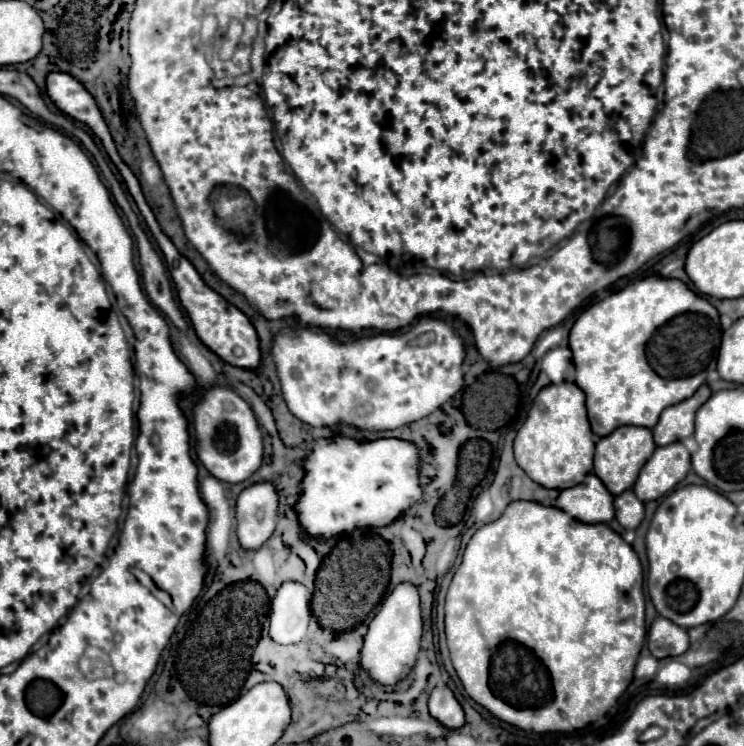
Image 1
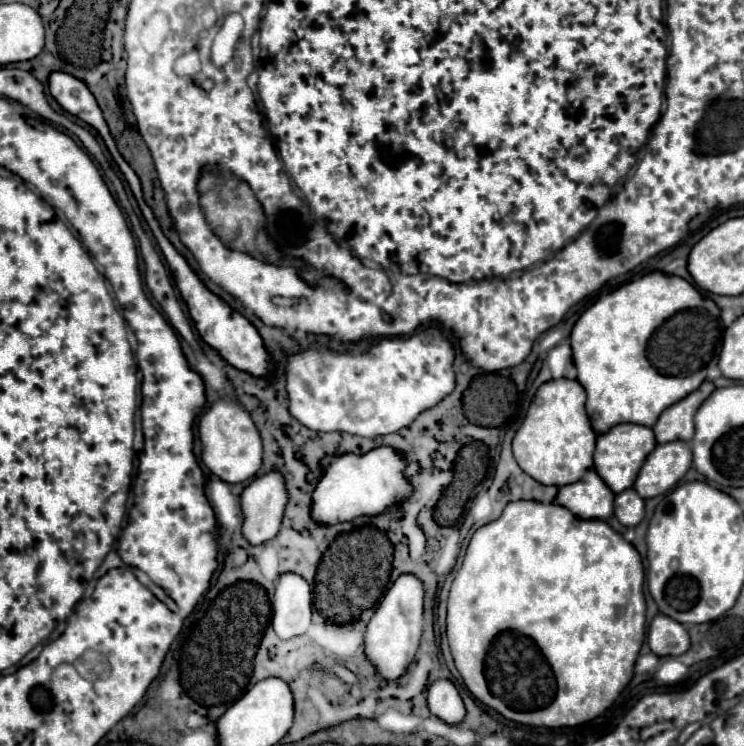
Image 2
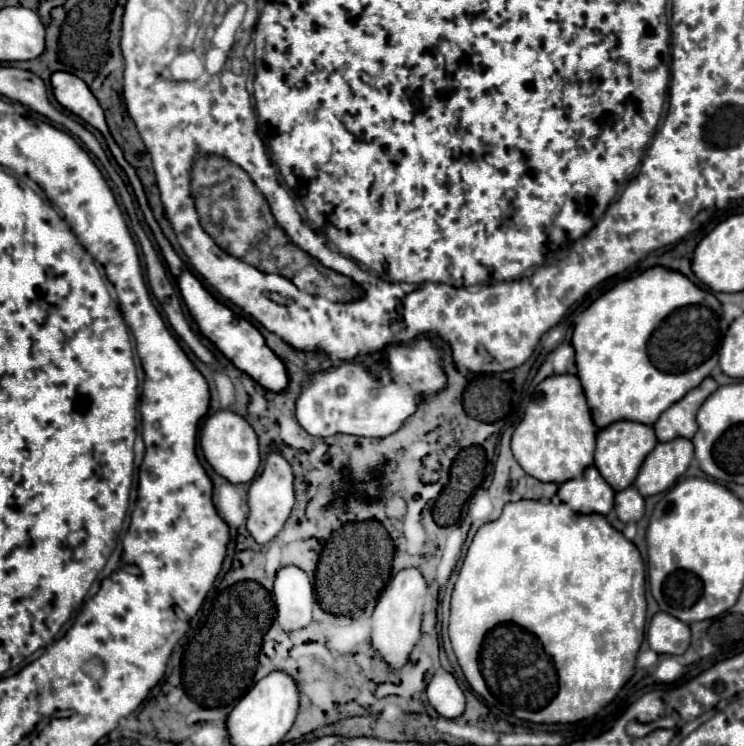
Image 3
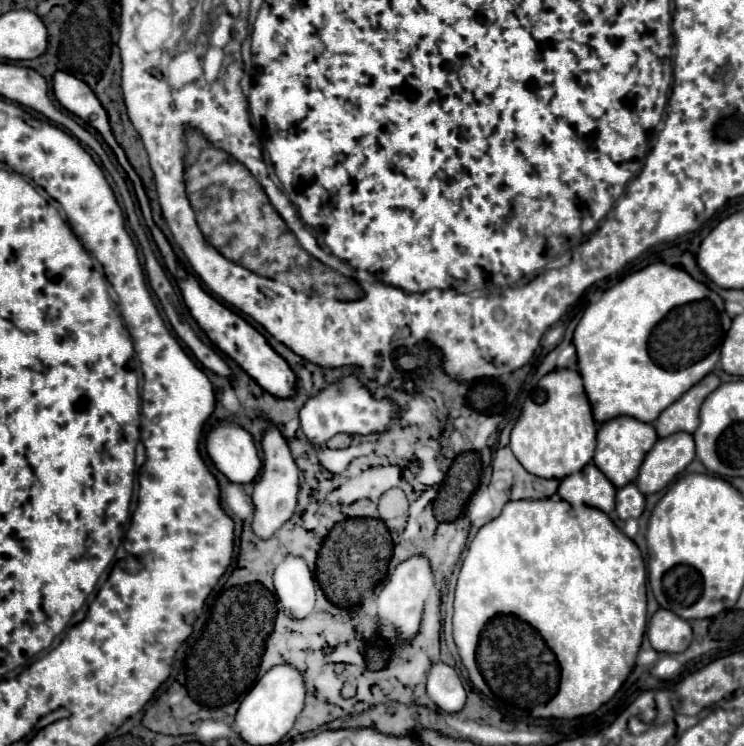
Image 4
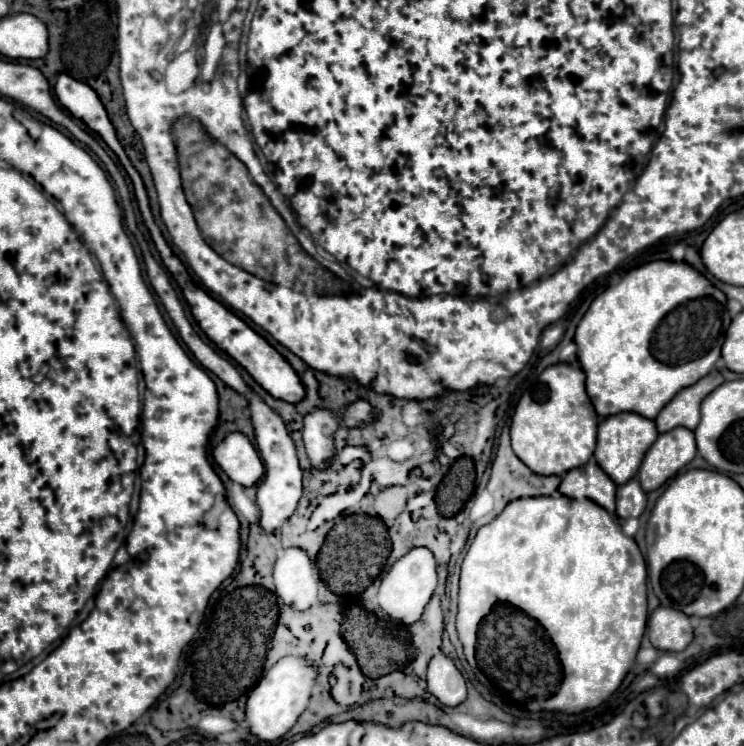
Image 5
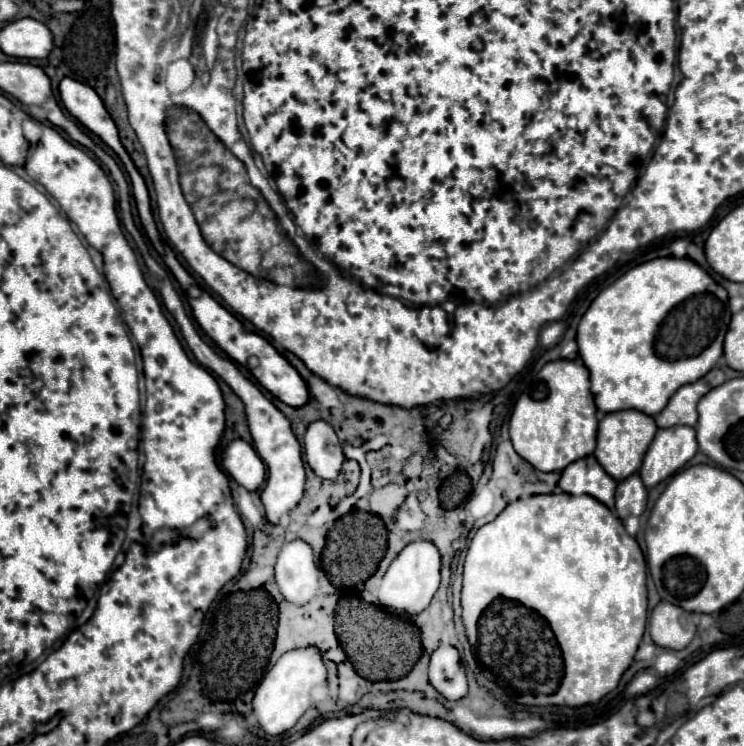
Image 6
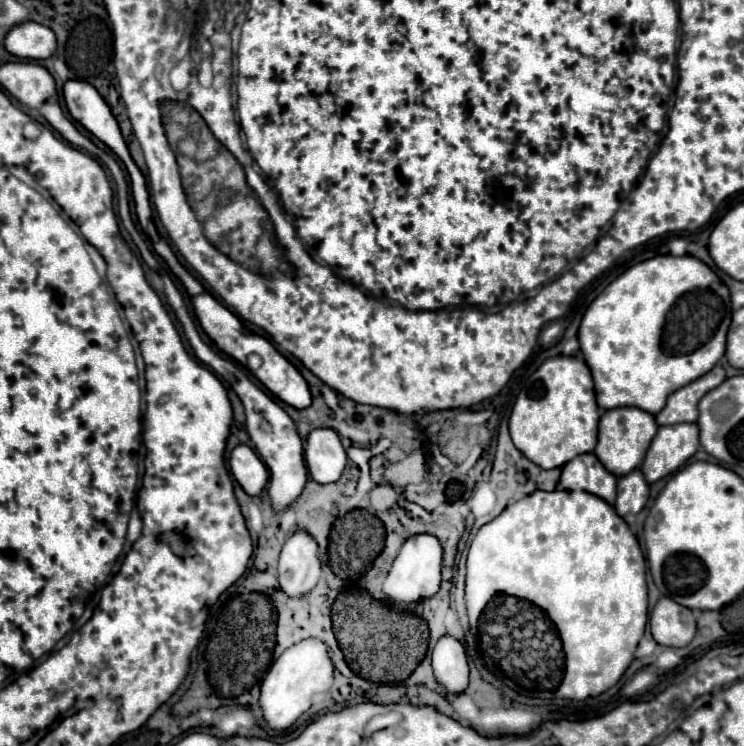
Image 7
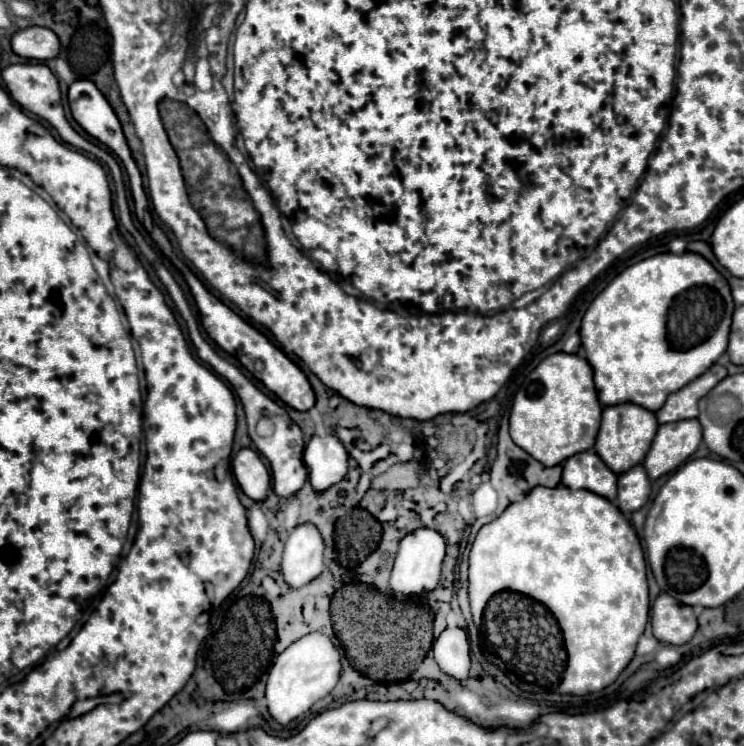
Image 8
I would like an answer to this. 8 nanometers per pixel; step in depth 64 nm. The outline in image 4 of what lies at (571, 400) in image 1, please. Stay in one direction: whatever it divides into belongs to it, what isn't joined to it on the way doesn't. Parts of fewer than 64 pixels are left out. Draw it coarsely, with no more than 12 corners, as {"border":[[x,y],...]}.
{"border":[[554,370],[524,402],[510,448],[534,476],[592,460],[580,374]]}

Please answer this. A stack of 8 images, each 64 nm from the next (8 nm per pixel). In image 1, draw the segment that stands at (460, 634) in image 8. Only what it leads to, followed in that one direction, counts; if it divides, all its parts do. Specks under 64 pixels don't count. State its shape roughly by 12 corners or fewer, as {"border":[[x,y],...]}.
{"border":[[434,688],[430,714],[448,730],[464,726],[450,688]]}

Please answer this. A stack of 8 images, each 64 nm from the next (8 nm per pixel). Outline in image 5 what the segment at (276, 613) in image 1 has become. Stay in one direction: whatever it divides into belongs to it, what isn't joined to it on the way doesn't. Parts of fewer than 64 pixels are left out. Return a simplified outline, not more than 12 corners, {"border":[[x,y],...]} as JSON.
{"border":[[300,548],[274,566],[276,594],[304,612],[316,604],[320,574]]}

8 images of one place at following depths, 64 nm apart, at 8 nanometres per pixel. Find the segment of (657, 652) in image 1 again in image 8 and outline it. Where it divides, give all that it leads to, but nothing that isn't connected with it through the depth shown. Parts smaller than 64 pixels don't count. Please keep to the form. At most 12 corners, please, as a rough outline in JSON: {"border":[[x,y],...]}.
{"border":[[664,592],[652,606],[656,640],[690,642],[698,628],[694,610]]}

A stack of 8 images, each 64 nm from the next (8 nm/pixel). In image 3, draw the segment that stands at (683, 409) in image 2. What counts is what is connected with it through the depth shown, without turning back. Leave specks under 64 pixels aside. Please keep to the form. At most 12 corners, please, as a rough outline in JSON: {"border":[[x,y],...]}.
{"border":[[702,380],[654,424],[658,442],[692,438],[696,412],[718,388]]}

